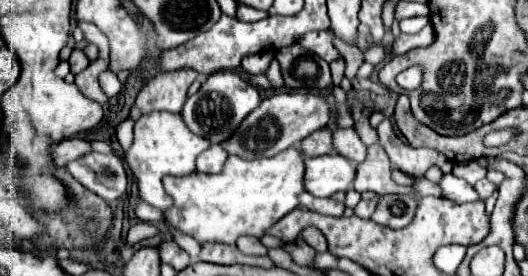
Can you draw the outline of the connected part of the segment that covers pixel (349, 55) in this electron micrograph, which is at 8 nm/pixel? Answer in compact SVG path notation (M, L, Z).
M334 38L334 45L345 59L345 76L352 82L364 61L364 55L358 48L348 45L338 38Z

